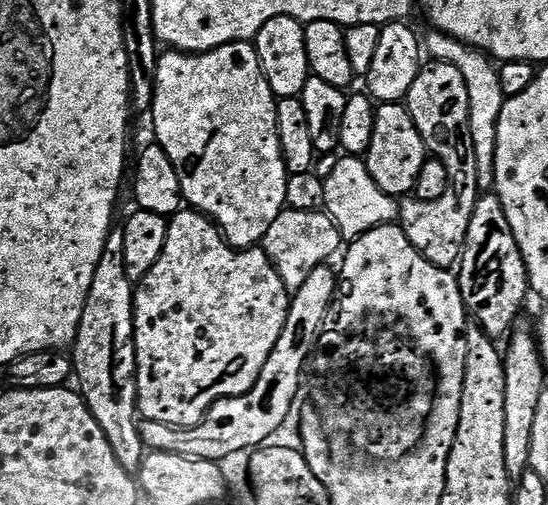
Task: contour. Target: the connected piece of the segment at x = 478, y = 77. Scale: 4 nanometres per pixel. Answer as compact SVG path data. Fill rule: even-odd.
M431 30L430 36L425 36L424 47L431 60L440 63L451 63L464 73L464 85L468 85L468 105L470 106L470 128L472 129L472 145L476 148L476 169L480 173L480 192L486 193L494 186L494 158L496 157L496 125L500 121L500 109L504 109L508 96L504 89L500 89L500 77L495 60L487 52L477 51L450 35L443 35L441 31Z

